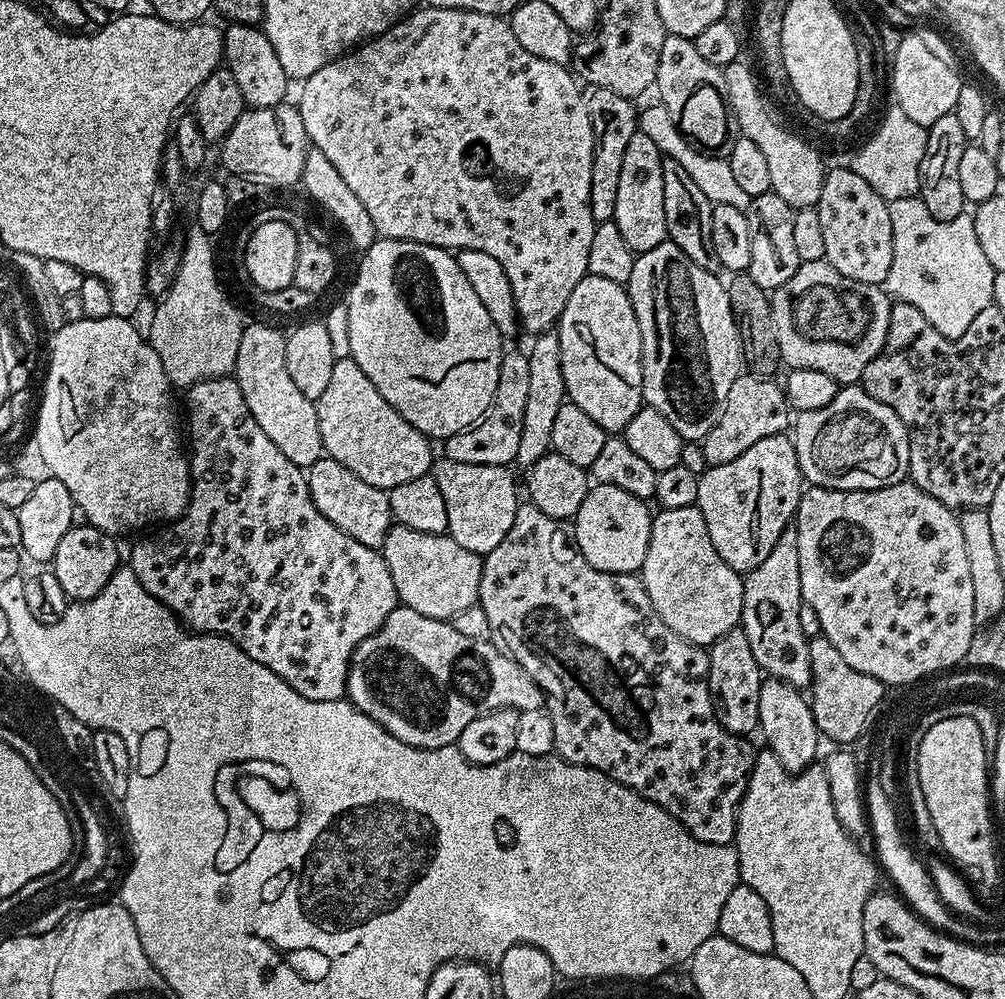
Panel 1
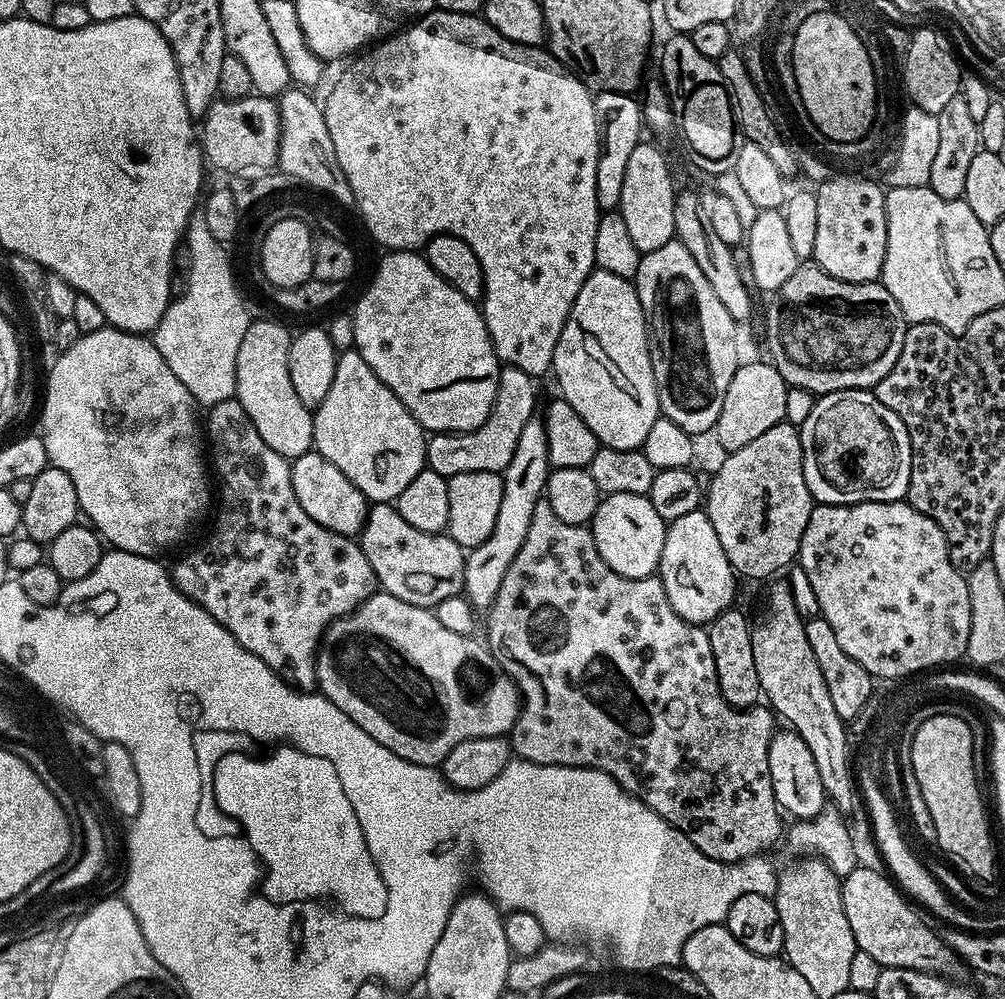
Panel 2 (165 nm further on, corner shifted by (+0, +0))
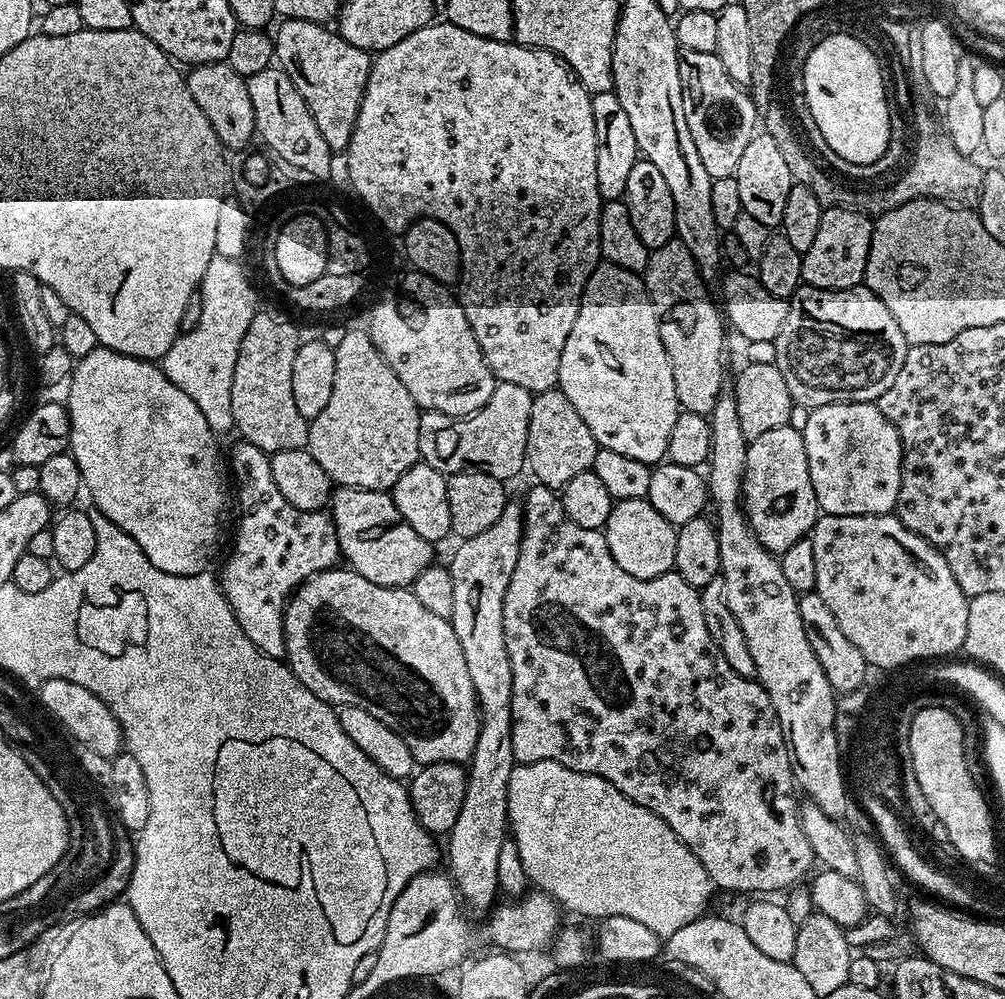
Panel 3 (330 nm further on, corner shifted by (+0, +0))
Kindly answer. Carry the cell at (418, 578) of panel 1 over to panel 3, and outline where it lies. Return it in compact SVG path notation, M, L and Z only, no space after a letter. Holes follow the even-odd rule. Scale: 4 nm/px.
M337 487L331 493L330 515L338 534L340 554L347 567L362 574L362 578L370 578L370 582L378 586L411 586L418 574L433 563L433 541L419 536L414 526L398 514L388 492Z

